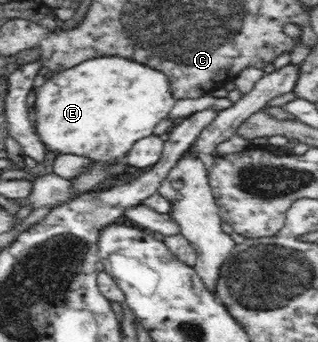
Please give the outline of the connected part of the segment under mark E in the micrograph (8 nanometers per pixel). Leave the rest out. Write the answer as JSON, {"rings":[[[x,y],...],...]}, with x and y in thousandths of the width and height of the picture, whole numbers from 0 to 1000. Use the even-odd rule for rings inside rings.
{"rings":[[[302,164],[223,202],[179,211],[113,257],[113,289],[101,313],[110,342],[104,386],[123,398],[142,436],[176,456],[223,447],[274,459],[292,480],[390,477],[425,412],[481,392],[481,371],[528,342],[550,298],[535,234],[513,208],[387,164]]]}

